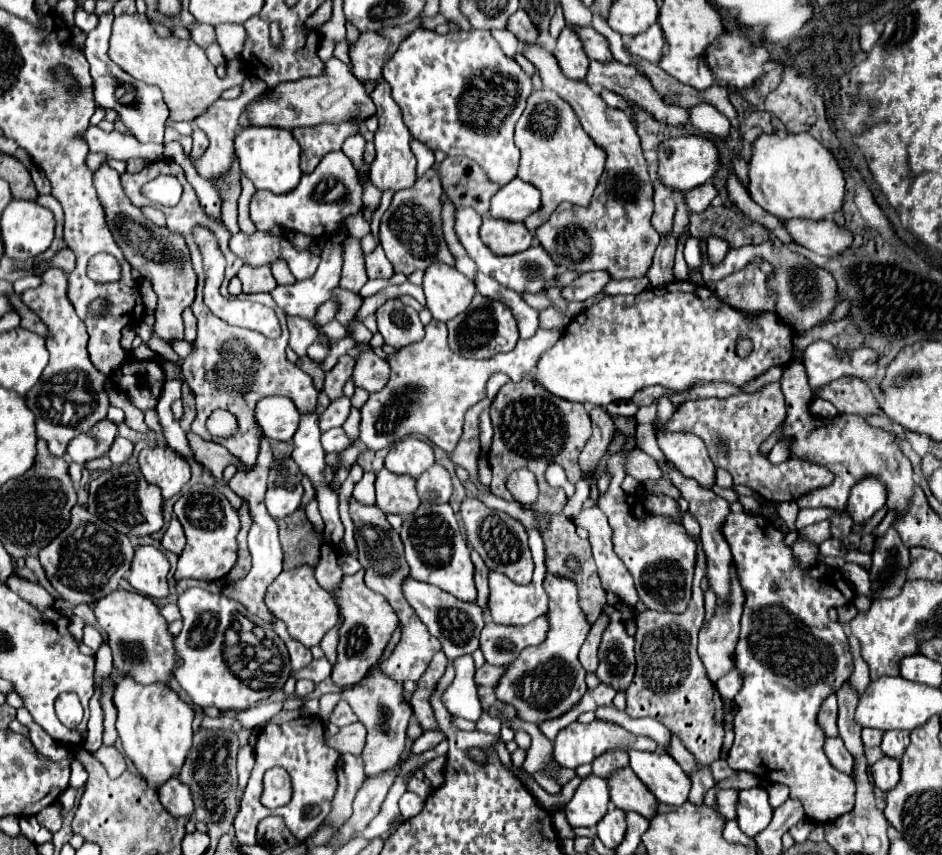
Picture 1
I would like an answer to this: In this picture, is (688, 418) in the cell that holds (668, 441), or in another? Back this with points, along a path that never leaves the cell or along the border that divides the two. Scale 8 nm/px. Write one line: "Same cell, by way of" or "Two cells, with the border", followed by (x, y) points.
Two cells, with the border (677, 408), (672, 419), (665, 427), (674, 432), (691, 432), (699, 436), (704, 441), (704, 444), (706, 444), (714, 466), (717, 467)

